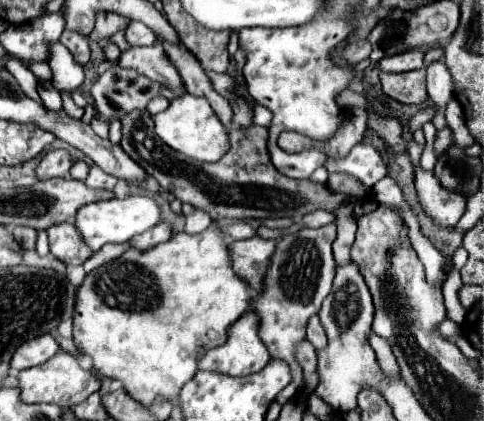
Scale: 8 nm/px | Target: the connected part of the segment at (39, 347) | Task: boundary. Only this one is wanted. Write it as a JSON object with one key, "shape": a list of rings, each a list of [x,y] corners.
{"shape":[[[42,335],[42,337],[22,343],[22,347],[18,347],[18,351],[14,353],[10,365],[20,371],[28,367],[36,367],[36,365],[46,363],[58,351],[60,351],[60,345],[56,343],[56,339],[52,335]]]}

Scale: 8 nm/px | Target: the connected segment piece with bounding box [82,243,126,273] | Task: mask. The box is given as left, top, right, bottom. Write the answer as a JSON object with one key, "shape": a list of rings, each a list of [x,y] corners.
{"shape":[[[126,243],[124,245],[106,245],[106,247],[102,247],[100,251],[96,251],[88,261],[84,261],[82,263],[82,267],[84,267],[84,271],[86,273],[92,273],[96,267],[102,267],[104,263],[110,263],[110,261],[114,261],[118,255],[122,255],[126,251]]]}

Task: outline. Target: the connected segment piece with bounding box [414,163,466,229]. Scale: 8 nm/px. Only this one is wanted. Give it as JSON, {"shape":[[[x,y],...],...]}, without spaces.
{"shape":[[[416,163],[416,193],[420,199],[420,205],[424,213],[438,225],[438,227],[454,227],[462,213],[464,213],[464,203],[462,195],[452,195],[446,191],[438,179],[434,179],[432,171],[422,171],[420,165]]]}

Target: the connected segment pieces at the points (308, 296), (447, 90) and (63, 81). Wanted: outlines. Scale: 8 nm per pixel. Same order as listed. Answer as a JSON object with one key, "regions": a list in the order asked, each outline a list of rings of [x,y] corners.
{"regions":[[[[336,221],[318,229],[302,229],[294,235],[286,235],[282,241],[278,241],[278,251],[274,253],[274,267],[270,267],[270,275],[266,275],[266,291],[260,295],[260,299],[254,305],[254,311],[262,311],[262,319],[266,319],[266,323],[262,325],[262,341],[266,343],[268,351],[272,357],[284,359],[290,363],[292,367],[292,383],[282,389],[276,397],[276,401],[280,405],[286,405],[288,401],[296,399],[296,395],[304,389],[304,377],[302,377],[302,365],[296,359],[296,349],[298,345],[306,339],[306,323],[312,315],[318,315],[322,301],[326,299],[326,295],[332,291],[332,283],[334,283],[334,259],[332,259],[332,241],[336,239]]],[[[436,61],[432,65],[426,67],[428,71],[428,99],[436,105],[436,107],[446,107],[452,99],[454,99],[454,83],[452,83],[452,75],[448,71],[448,67],[444,65],[444,61]]],[[[54,43],[50,47],[50,59],[48,65],[54,73],[52,85],[56,89],[64,89],[64,91],[72,91],[78,89],[84,81],[84,71],[82,67],[74,61],[72,53],[62,45],[62,43]]]]}

